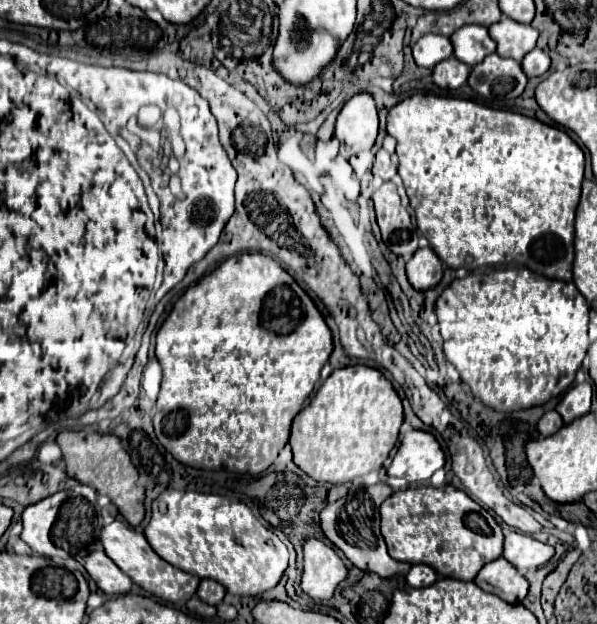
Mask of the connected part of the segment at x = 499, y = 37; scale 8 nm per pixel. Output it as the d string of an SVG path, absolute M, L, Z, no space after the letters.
M503 18L491 24L489 34L497 44L495 52L503 58L513 58L517 62L521 62L523 56L535 48L539 36L539 32L533 26L515 22L511 18Z

